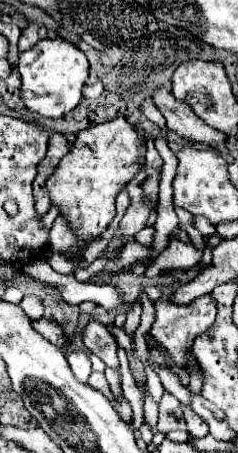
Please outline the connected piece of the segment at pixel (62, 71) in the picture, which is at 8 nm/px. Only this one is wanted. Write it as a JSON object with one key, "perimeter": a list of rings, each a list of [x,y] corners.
{"perimeter":[[[55,37],[55,39],[43,39],[39,45],[35,45],[29,51],[23,51],[19,55],[17,71],[21,73],[23,85],[21,85],[21,101],[29,111],[35,111],[43,117],[61,117],[77,107],[81,101],[81,87],[85,85],[89,77],[89,63],[81,49],[77,49],[73,43]]]}

